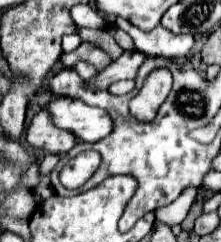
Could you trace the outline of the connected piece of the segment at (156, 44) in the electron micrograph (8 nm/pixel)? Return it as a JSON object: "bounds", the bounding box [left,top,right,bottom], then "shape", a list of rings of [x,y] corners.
{"bounds":[114,19,194,57],"shape":[[[114,19],[114,25],[126,31],[138,51],[146,55],[164,55],[164,57],[186,57],[194,45],[192,35],[174,35],[162,25],[152,31],[140,31],[140,27],[128,23],[126,19]]]}

